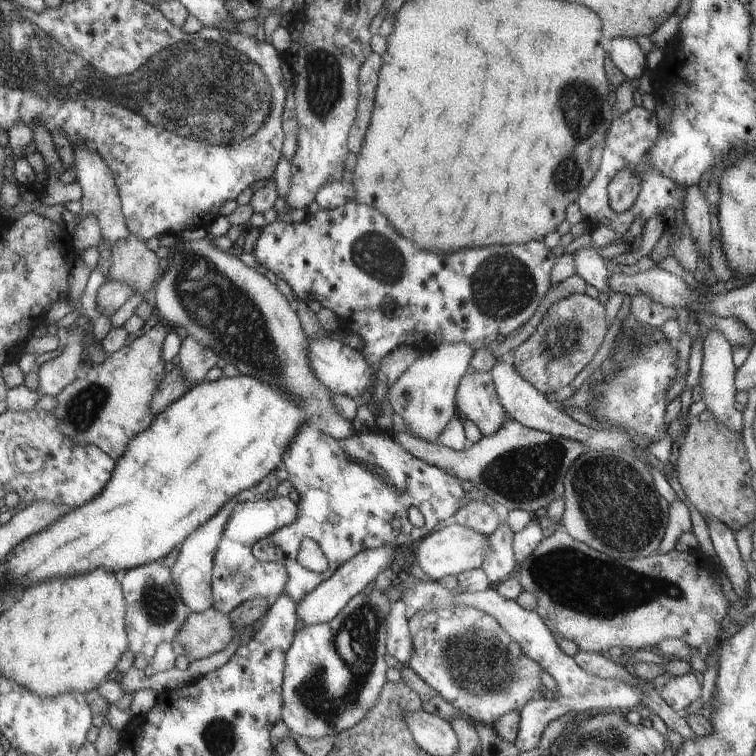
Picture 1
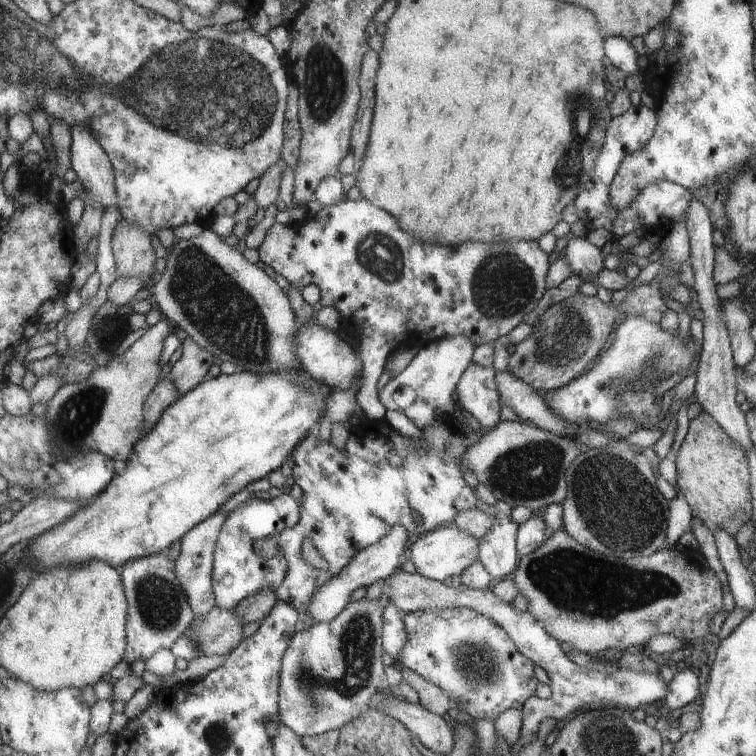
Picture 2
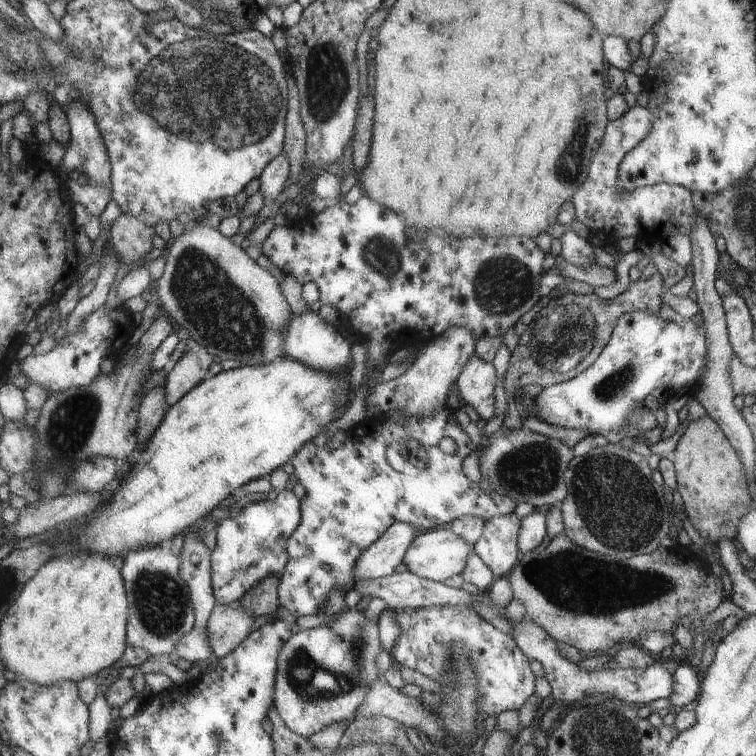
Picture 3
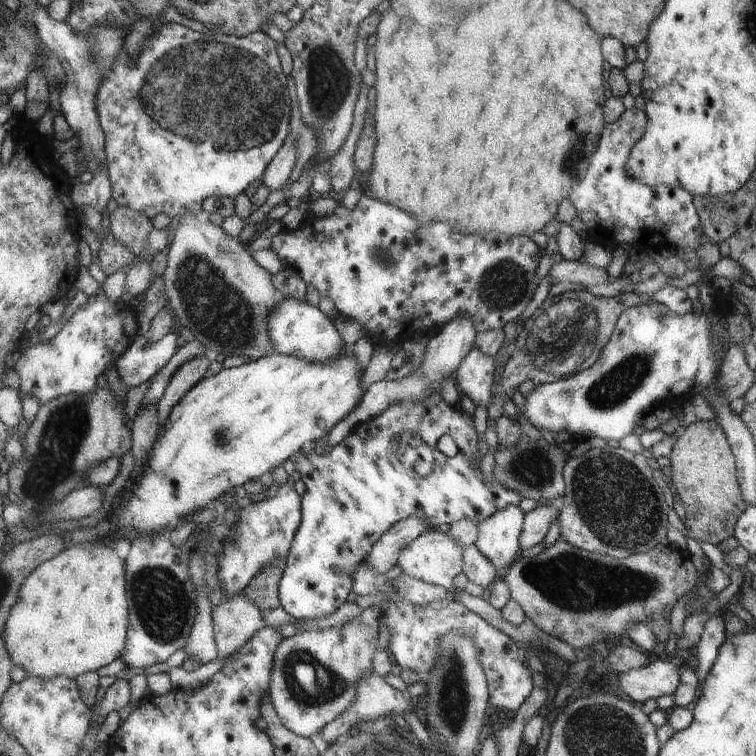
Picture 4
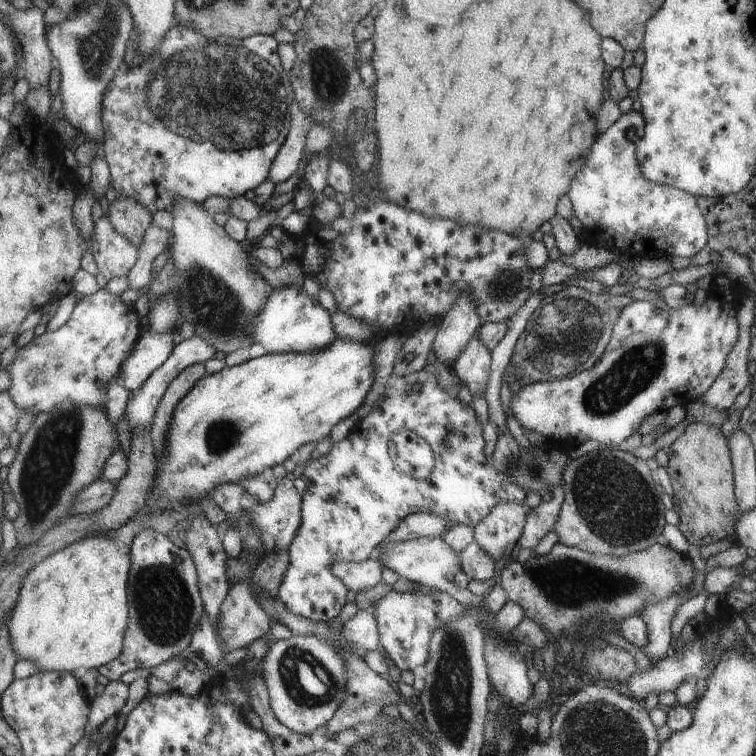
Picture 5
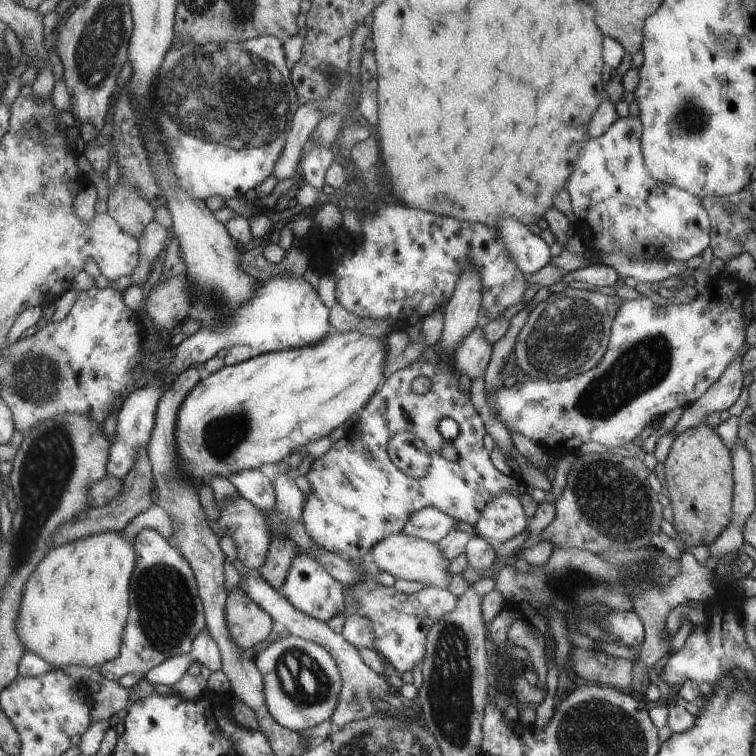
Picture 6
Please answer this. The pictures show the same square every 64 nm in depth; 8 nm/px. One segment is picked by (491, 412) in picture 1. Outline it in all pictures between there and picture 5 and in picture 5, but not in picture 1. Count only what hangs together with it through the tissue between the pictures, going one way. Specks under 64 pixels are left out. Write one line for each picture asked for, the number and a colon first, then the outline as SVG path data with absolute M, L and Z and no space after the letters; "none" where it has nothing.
2: M469 364L465 368L465 374L461 376L461 382L457 384L455 400L471 414L475 420L479 420L481 428L495 428L499 420L499 392L495 384L495 368L493 366L481 366L481 364Z
3: M473 352L473 356L469 356L469 364L465 364L465 370L461 376L457 376L457 384L453 388L465 404L473 406L483 422L493 416L495 368L489 360L483 360Z
4: M477 344L469 348L469 356L457 364L457 372L453 374L453 380L457 384L457 390L461 394L467 394L473 404L491 404L491 382L493 382L493 358L479 350Z
5: M479 330L473 334L473 338L465 344L465 350L457 360L451 364L451 372L457 382L467 384L467 388L473 392L483 392L487 374L489 374L489 348L479 340Z

